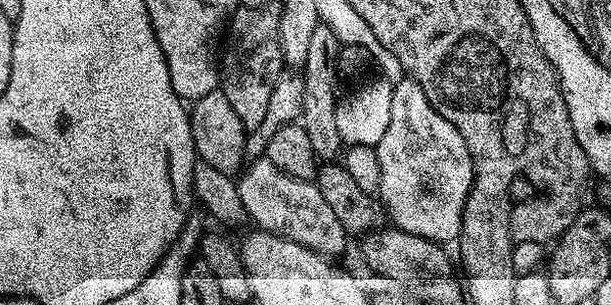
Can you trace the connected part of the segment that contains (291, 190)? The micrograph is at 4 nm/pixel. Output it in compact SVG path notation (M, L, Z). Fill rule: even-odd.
M264 157L253 160L237 176L236 182L245 214L254 222L251 224L288 241L296 241L296 245L304 245L318 255L338 257L334 255L345 253L346 230L336 213L332 213L328 201L324 201L324 193L320 193L317 182L288 177L288 173L276 169L276 165Z

